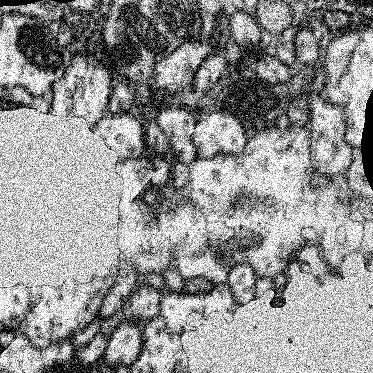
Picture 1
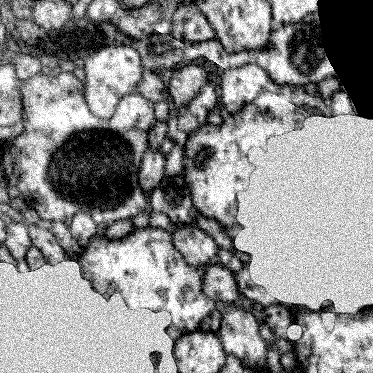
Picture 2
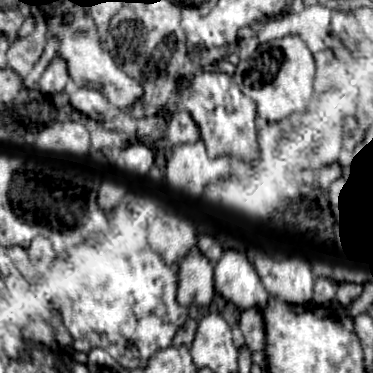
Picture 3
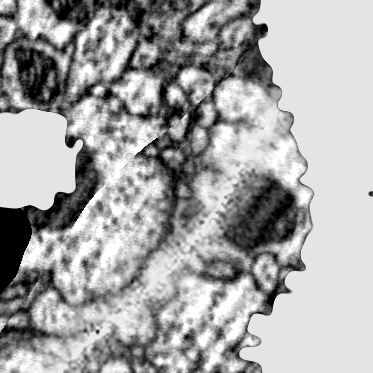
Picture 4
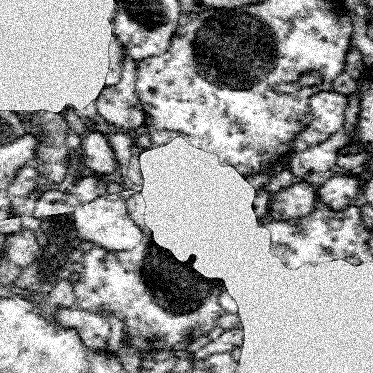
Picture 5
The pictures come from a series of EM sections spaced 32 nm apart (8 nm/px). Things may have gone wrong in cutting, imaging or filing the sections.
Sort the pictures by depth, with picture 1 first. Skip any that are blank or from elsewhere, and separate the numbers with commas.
1, 4, 3, 2, 5

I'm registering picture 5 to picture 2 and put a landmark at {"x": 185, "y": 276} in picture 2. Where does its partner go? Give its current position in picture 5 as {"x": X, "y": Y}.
{"x": 315, "y": 222}

